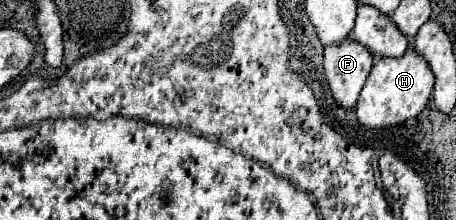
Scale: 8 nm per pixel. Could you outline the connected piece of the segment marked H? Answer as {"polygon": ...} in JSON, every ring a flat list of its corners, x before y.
{"polygon":[[411,46,401,58,379,58,365,82,359,100,357,100,357,118,365,128,383,128,397,126,409,118,415,118,427,104,433,90,433,72,429,72,429,64,425,58,417,54]]}

